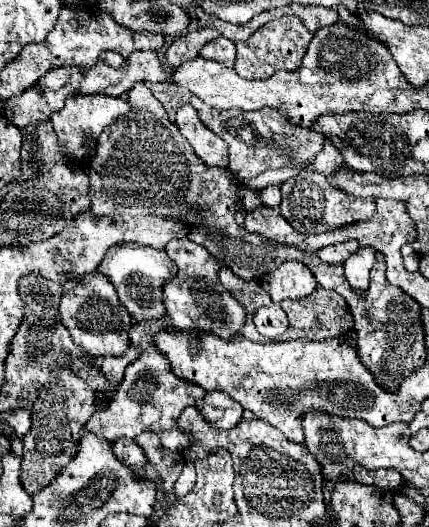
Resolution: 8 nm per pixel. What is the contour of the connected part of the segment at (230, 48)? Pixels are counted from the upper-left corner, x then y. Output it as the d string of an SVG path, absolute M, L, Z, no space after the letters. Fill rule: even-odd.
M219 37L219 39L213 39L209 41L201 51L199 55L203 59L211 59L211 61L219 61L227 67L233 67L235 65L235 45L233 41L227 41L225 37Z

